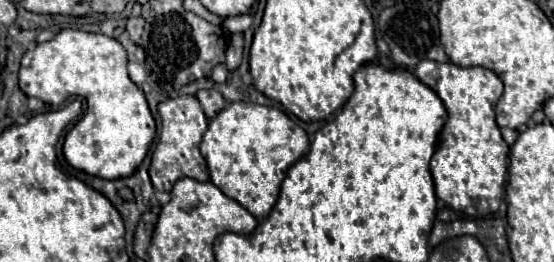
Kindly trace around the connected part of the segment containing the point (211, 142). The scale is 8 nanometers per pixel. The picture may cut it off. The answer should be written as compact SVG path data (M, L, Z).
M231 102L215 120L201 142L201 156L207 160L211 182L225 196L243 204L255 218L263 220L279 198L279 188L287 170L309 150L309 138L279 108L251 102Z

